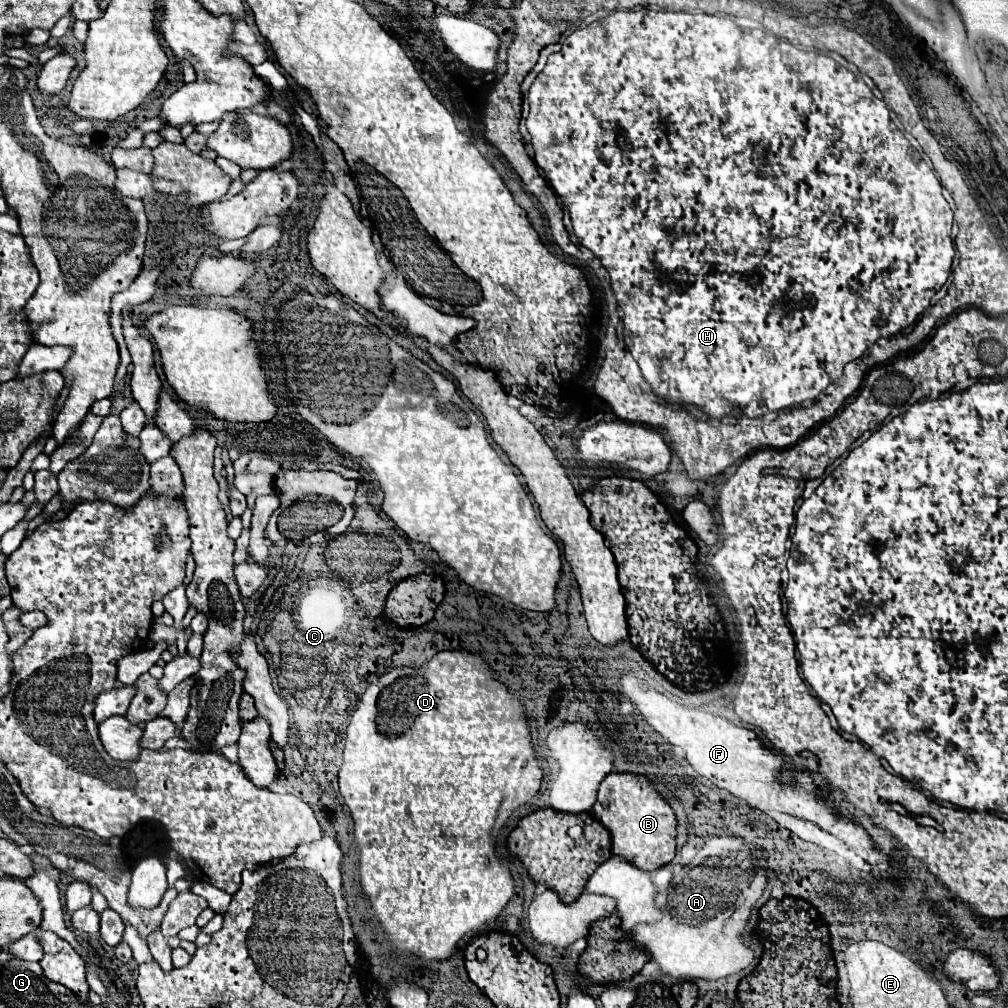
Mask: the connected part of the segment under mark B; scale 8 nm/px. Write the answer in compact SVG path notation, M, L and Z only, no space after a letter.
M608 774L598 788L598 800L590 814L610 832L612 854L630 860L644 872L658 870L668 864L676 852L676 816L666 800L652 788L652 784L634 774Z

